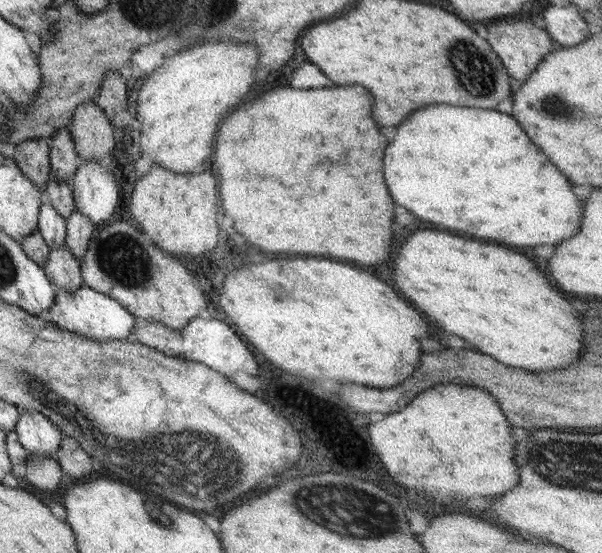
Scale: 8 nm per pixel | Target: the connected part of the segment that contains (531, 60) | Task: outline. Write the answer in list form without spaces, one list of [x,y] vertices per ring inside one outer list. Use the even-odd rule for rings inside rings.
[[[499,21],[499,23],[495,23],[489,27],[487,41],[491,43],[493,51],[499,55],[499,59],[507,67],[509,75],[519,81],[525,81],[535,71],[535,67],[543,61],[543,57],[549,53],[549,49],[553,51],[553,47],[555,47],[555,43],[549,39],[546,29],[539,29],[527,21]]]

